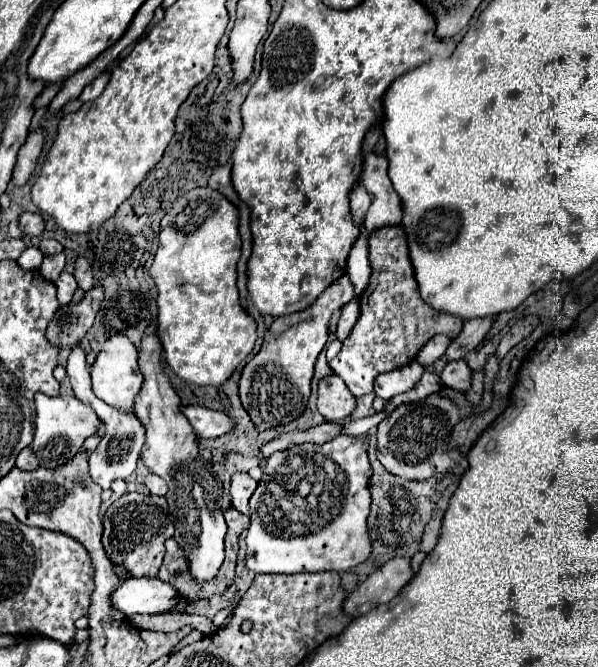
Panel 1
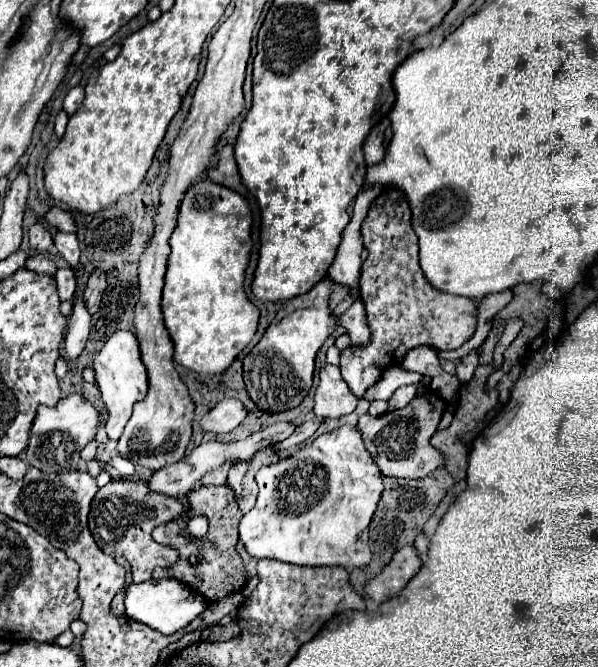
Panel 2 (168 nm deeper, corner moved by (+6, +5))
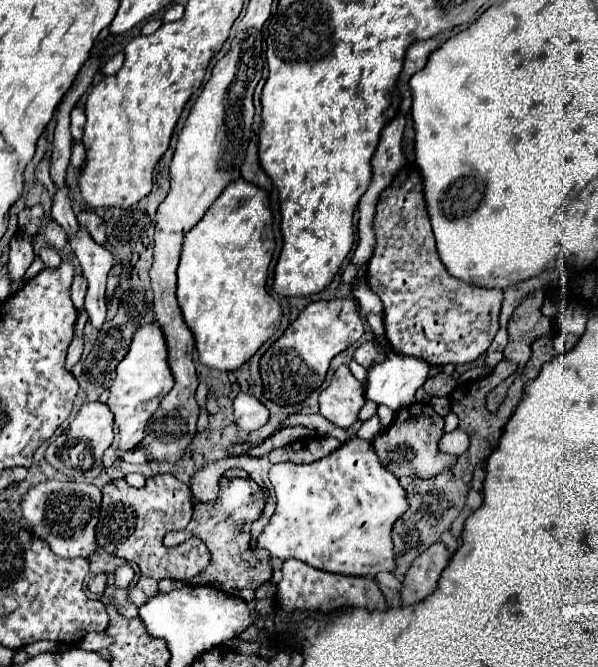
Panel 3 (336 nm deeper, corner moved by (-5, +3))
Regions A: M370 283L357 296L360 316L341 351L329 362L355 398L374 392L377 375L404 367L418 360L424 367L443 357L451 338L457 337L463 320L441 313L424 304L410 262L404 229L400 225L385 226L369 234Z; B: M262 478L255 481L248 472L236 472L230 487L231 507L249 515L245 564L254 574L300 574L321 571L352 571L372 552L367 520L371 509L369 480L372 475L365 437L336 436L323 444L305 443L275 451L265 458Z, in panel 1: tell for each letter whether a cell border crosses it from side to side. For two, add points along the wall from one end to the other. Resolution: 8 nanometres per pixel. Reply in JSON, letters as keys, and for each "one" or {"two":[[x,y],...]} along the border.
{"A":{"two":[[451,337],[444,333],[434,334],[417,352],[416,359]]},"B":{"two":[[257,481],[257,485],[248,500],[247,514]]}}

